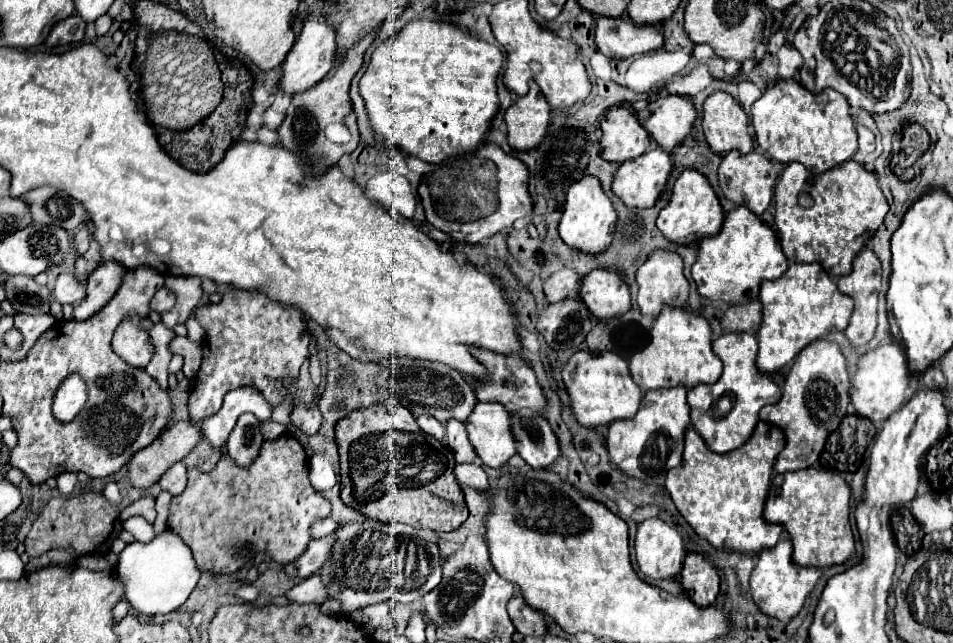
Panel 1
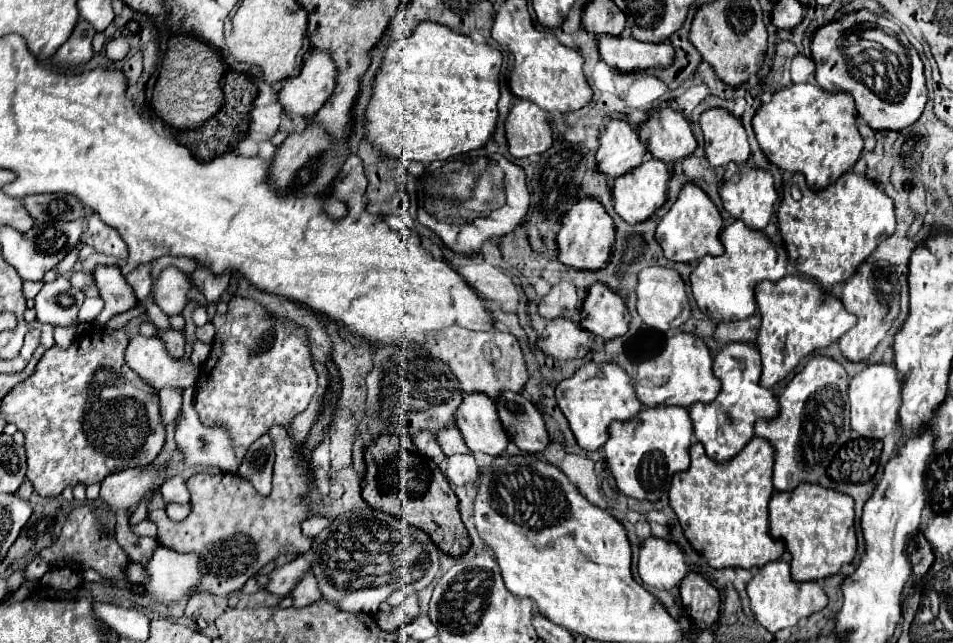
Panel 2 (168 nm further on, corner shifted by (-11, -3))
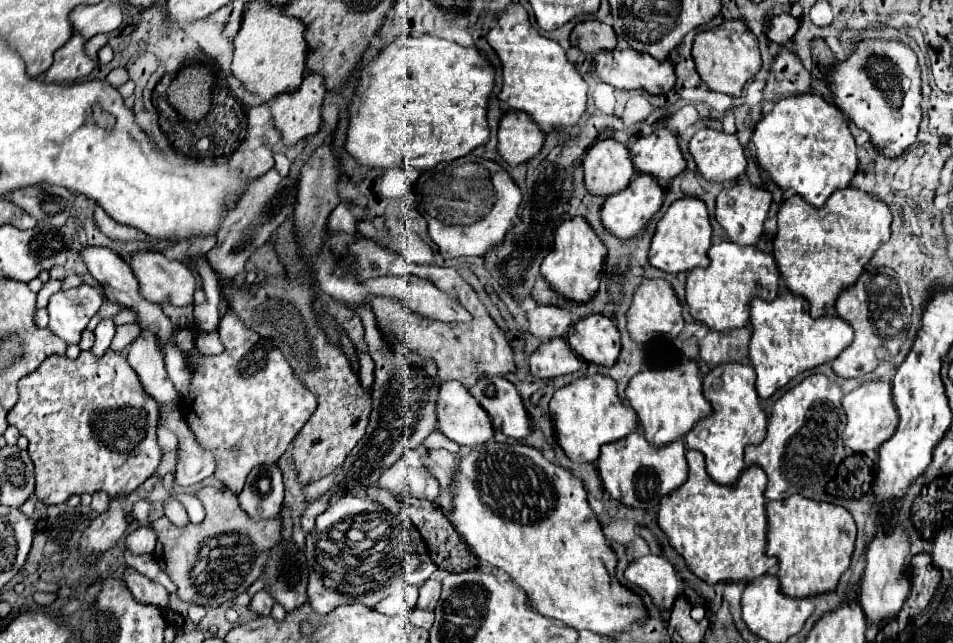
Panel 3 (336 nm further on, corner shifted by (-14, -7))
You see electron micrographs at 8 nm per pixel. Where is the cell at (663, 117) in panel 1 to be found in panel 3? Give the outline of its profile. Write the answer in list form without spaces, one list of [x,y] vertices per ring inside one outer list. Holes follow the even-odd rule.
[[[655,123],[651,135],[639,137],[629,145],[629,155],[635,163],[635,171],[641,175],[653,175],[661,187],[685,171],[685,159],[677,145],[677,137],[665,123]]]

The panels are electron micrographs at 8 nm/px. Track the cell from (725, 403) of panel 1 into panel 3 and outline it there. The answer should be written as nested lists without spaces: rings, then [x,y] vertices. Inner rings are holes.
[[[723,363],[713,367],[703,377],[703,395],[711,403],[713,413],[699,421],[687,435],[687,449],[697,449],[705,455],[705,469],[719,485],[731,485],[743,473],[743,451],[747,445],[759,445],[765,439],[767,417],[761,409],[755,391],[755,371],[751,365]]]

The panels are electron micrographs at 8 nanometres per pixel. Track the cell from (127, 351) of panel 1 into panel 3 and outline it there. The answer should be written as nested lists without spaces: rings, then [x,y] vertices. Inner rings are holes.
[[[143,331],[129,347],[127,361],[131,369],[139,375],[145,391],[159,403],[173,403],[179,399],[171,379],[167,377],[163,355],[157,349],[155,335],[149,331]]]

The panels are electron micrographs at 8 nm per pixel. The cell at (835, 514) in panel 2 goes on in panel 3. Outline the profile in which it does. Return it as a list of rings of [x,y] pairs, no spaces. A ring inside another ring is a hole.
[[[793,495],[785,501],[769,501],[767,503],[767,549],[769,557],[777,557],[777,577],[781,583],[781,591],[793,599],[815,597],[821,593],[835,591],[839,577],[849,567],[851,553],[855,545],[855,521],[847,509],[833,503],[819,503],[813,499],[805,499],[803,495]]]

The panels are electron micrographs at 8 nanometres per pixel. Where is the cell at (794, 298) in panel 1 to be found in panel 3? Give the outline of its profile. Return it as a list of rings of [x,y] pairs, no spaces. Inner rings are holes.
[[[789,291],[777,295],[777,299],[771,303],[753,299],[749,321],[753,327],[749,341],[749,359],[757,375],[755,389],[759,399],[769,399],[777,389],[785,387],[799,373],[837,359],[853,339],[853,329],[849,327],[849,323],[845,323],[837,315],[811,319],[809,303],[797,295],[791,295]]]

